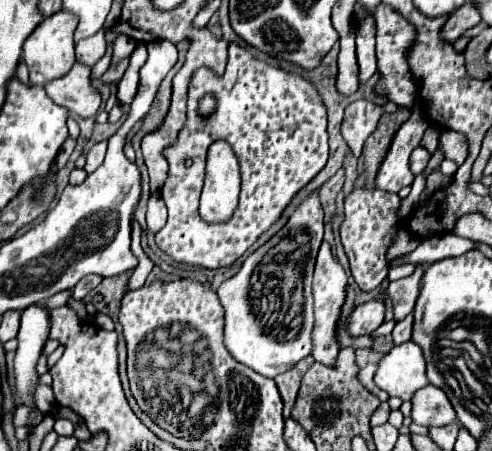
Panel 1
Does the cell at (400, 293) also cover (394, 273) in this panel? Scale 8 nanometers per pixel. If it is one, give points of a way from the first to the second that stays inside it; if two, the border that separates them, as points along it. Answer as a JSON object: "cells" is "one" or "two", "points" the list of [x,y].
{"cells":"two","points":[[391,282],[411,276],[415,272],[416,264]]}

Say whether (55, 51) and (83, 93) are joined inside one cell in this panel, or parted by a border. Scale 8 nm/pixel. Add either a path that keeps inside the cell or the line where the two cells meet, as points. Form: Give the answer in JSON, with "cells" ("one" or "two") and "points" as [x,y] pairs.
{"cells":"two","points":[[44,86],[47,83],[50,83],[51,81],[58,79],[59,77],[64,77],[71,70],[71,67],[73,67],[73,65],[76,62]]}

